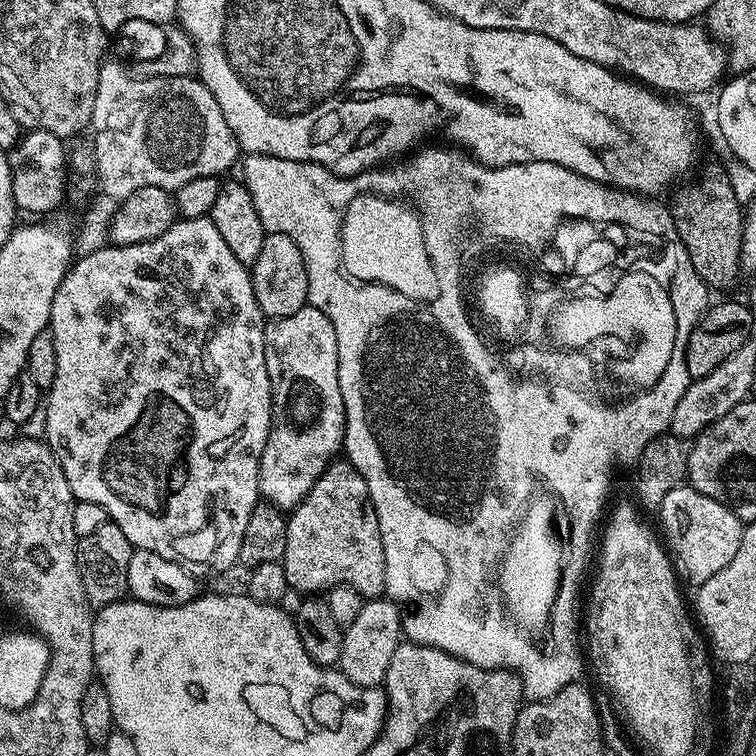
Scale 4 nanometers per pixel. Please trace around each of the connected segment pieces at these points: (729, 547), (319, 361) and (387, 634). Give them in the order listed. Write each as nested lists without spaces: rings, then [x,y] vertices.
[[[690,486],[670,490],[670,494],[666,494],[666,498],[660,504],[658,515],[660,515],[660,524],[664,527],[663,539],[666,541],[674,571],[681,581],[689,580],[692,586],[702,585],[710,578],[714,578],[714,574],[718,574],[718,570],[722,570],[722,566],[728,565],[730,558],[738,554],[738,546],[742,546],[745,521],[739,520],[730,509],[722,506],[722,502],[714,498],[706,498],[706,494]]]
[[[306,306],[289,316],[269,319],[264,326],[264,357],[272,387],[272,425],[260,459],[260,495],[281,510],[301,504],[308,491],[344,447],[344,403],[338,386],[338,338],[322,310]]]
[[[391,598],[365,599],[358,618],[354,618],[354,622],[350,622],[350,626],[344,629],[339,671],[344,673],[348,681],[366,690],[381,687],[386,678],[386,670],[390,670],[390,658],[394,658],[401,643],[402,612],[397,601]]]

